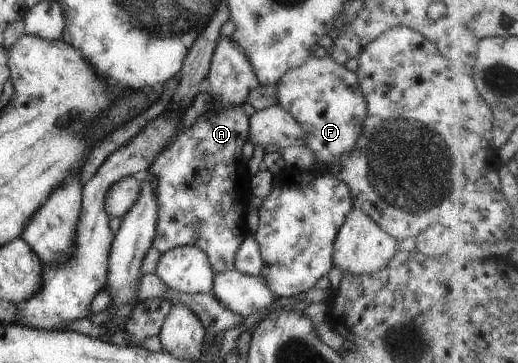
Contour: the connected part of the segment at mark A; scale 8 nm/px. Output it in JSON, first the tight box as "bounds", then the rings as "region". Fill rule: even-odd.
{"bounds":[147,105,251,274],"region":[[[242,105],[210,109],[198,116],[190,127],[182,129],[180,135],[176,136],[150,164],[147,169],[148,177],[156,178],[156,225],[151,247],[158,253],[181,245],[191,245],[204,251],[215,274],[233,268],[236,250],[248,235],[245,216],[249,209],[247,204],[251,196],[251,179],[247,162],[241,154],[241,147],[247,141],[248,118]],[[200,173],[208,173],[210,181],[196,181]]]}

